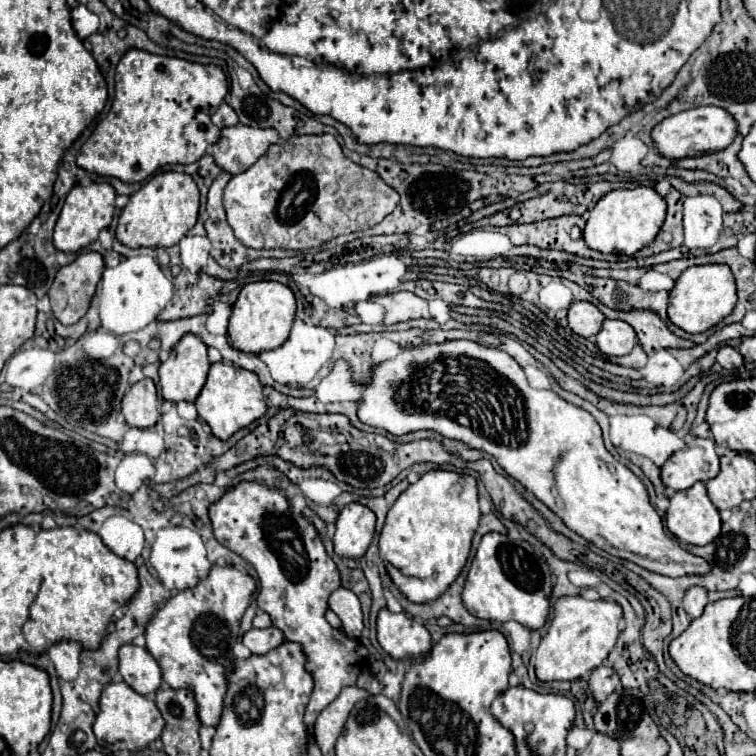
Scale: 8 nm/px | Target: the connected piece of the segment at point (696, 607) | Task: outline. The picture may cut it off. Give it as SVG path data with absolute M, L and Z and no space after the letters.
M691 586L687 592L685 592L685 598L683 598L683 608L685 612L691 616L691 618L699 618L701 612L705 610L707 606L707 590L703 586Z

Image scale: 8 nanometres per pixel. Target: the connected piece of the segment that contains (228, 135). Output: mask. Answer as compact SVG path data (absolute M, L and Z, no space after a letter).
M235 124L221 130L221 138L209 148L209 154L215 158L217 166L229 174L239 174L253 166L277 140L279 134L271 128Z

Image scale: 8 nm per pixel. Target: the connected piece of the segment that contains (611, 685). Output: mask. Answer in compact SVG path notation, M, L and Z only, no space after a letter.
M603 664L589 674L589 688L597 702L603 702L611 692L615 692L617 686L619 686L619 676L609 664Z

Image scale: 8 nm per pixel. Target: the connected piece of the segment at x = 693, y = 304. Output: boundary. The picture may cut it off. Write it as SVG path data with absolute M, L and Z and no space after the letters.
M705 264L687 268L675 282L675 288L669 292L669 320L683 328L689 334L705 332L729 316L737 302L735 276L727 264Z

